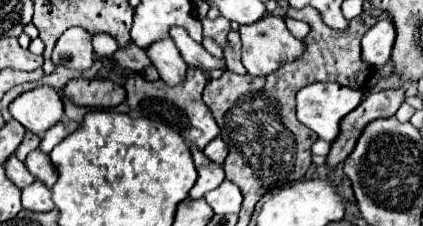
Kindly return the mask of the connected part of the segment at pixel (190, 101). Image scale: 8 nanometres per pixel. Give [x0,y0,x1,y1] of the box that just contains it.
[123,67,219,149]

